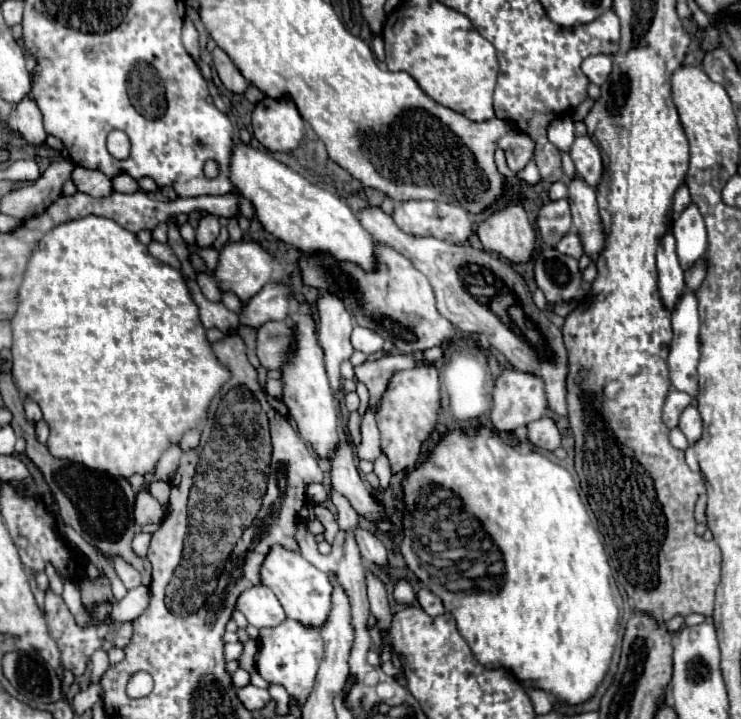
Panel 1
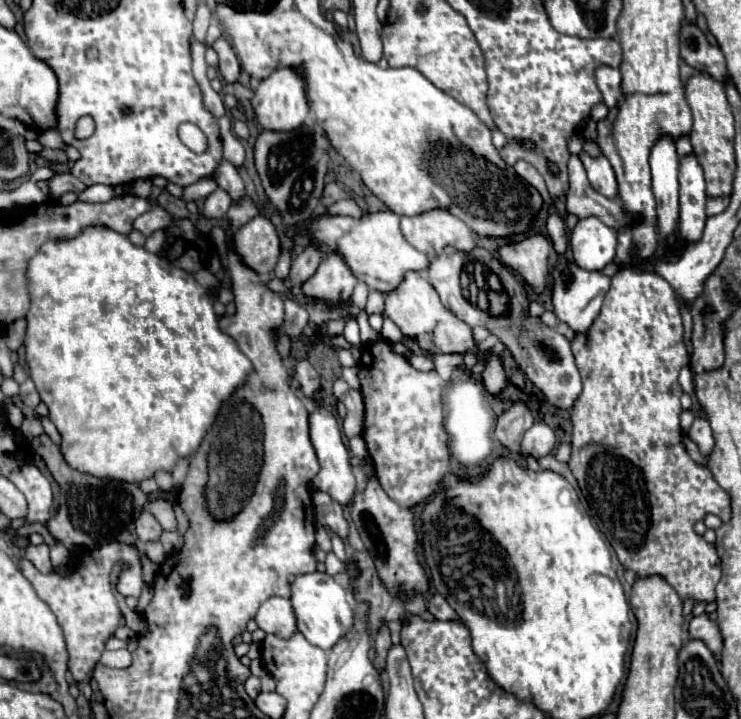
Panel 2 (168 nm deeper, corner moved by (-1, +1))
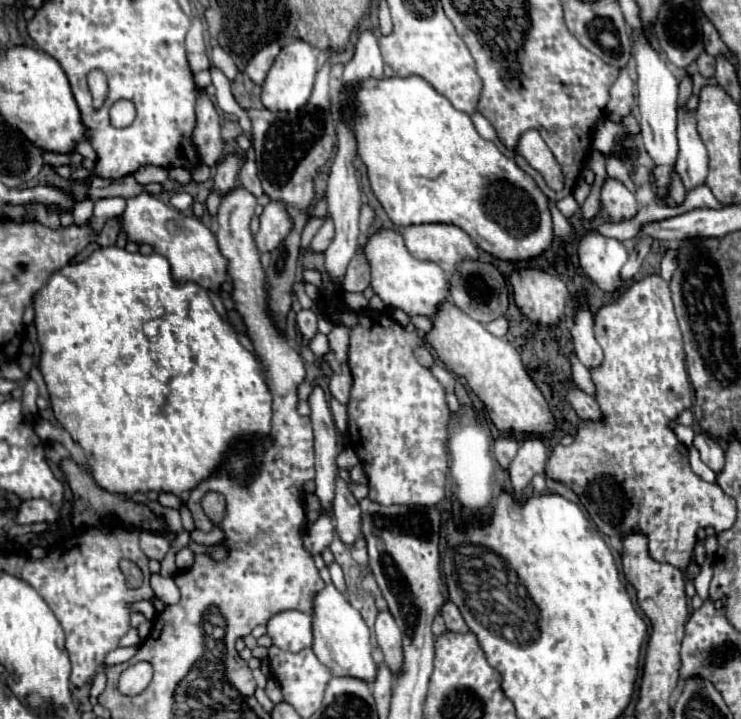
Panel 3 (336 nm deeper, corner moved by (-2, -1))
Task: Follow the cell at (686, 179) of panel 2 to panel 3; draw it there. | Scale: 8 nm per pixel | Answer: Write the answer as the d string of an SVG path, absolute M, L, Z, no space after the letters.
M683 80L679 84L679 122L677 122L677 138L679 138L679 158L677 158L677 174L685 186L685 190L695 190L703 186L707 180L707 166L709 156L707 148L701 142L697 128L695 128L695 114L683 110L681 106L691 96L691 82Z

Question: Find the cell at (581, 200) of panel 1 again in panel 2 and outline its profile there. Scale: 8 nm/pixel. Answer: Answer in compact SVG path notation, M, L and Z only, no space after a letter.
M582 218L570 236L574 262L584 270L602 270L616 256L616 232L602 220Z

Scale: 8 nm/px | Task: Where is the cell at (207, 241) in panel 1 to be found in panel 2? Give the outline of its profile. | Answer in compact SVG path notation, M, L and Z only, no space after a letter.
M216 188L208 198L206 198L206 202L204 202L204 216L208 216L208 218L214 218L214 220L220 220L226 212L228 212L228 208L230 208L230 204L232 204L232 198L230 198L230 194L224 190L224 188Z

